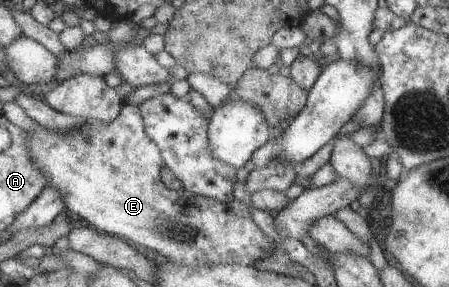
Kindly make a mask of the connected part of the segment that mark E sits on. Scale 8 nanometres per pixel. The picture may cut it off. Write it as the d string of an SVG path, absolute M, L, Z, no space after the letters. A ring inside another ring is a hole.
M124 104L117 118L109 123L86 121L88 127L68 135L50 132L46 127L42 127L37 134L29 132L29 147L41 171L49 178L49 185L58 188L63 196L67 210L78 214L100 232L150 248L159 254L159 259L177 265L208 263L249 267L262 257L267 257L275 248L275 243L252 221L250 210L243 202L233 198L227 203L219 203L204 196L202 202L189 202L180 191L164 186L159 175L163 165L159 148L146 136L142 121L137 106Z

